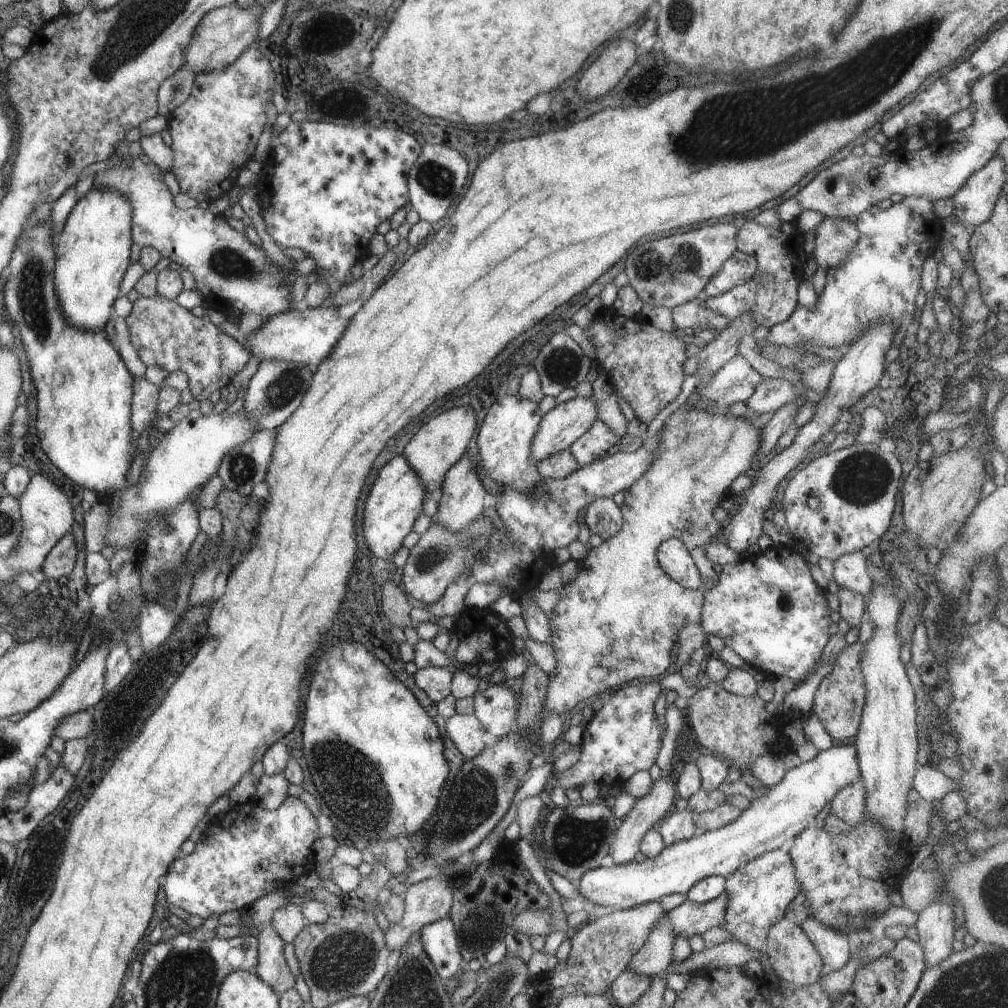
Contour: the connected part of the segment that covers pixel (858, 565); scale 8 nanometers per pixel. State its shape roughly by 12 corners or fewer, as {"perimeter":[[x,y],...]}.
{"perimeter":[[862,551],[833,562],[838,586],[864,598],[874,585]]}

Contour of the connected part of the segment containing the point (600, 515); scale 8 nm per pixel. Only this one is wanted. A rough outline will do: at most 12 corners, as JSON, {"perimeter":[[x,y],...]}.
{"perimeter":[[612,497],[582,508],[591,534],[604,540],[625,523]]}

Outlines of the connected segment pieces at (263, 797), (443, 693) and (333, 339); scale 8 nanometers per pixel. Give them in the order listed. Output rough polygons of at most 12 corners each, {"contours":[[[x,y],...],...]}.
{"contours":[[[283,773],[262,775],[253,804],[276,810],[288,796]],[[431,666],[413,677],[433,703],[451,694],[453,672]],[[288,309],[240,338],[252,358],[319,365],[350,320]]]}

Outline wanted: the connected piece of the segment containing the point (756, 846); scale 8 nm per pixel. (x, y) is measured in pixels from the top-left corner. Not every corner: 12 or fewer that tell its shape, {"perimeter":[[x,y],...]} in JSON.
{"perimeter":[[856,745],[786,771],[732,824],[653,859],[598,866],[584,898],[615,910],[686,894],[787,848],[860,778]]}

